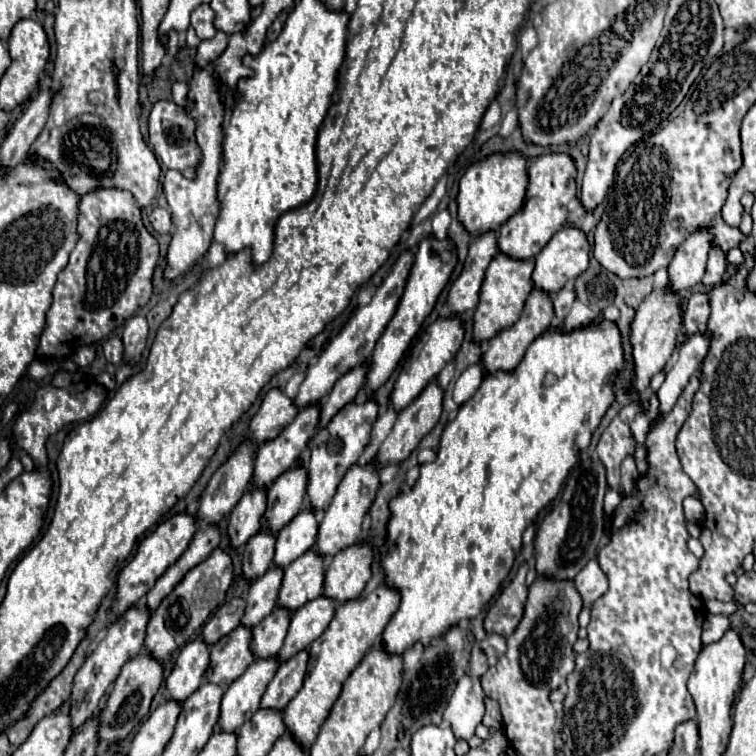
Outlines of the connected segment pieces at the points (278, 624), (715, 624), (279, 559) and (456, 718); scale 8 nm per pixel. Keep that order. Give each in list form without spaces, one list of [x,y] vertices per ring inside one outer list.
[[[274,609],[270,617],[262,619],[262,625],[256,625],[252,649],[258,659],[272,657],[282,649],[282,641],[286,639],[286,629],[290,625],[292,613],[286,613],[286,609]]]
[[[706,615],[706,621],[704,621],[704,631],[702,631],[702,643],[712,643],[712,641],[718,641],[724,631],[730,629],[730,621],[728,617],[724,615]]]
[[[302,509],[288,525],[284,525],[276,535],[276,555],[274,563],[280,567],[290,565],[306,549],[316,543],[318,519],[310,509]]]
[[[464,675],[442,715],[444,723],[450,725],[456,739],[468,741],[474,735],[476,725],[484,717],[484,691],[480,679]]]

